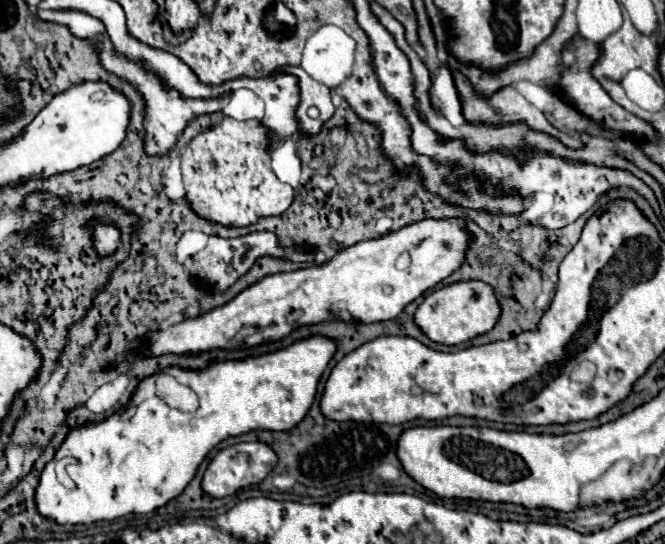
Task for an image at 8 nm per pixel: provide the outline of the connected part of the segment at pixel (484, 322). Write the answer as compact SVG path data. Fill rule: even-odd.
M468 281L468 283L446 285L426 295L416 309L414 321L430 341L442 345L460 345L472 337L490 331L498 315L500 315L500 307L492 289L480 281Z

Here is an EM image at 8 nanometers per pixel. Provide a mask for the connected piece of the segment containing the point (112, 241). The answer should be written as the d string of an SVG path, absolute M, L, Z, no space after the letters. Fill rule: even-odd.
M98 223L94 225L94 245L100 255L114 253L118 247L118 239L120 239L120 233L114 227L98 225Z

